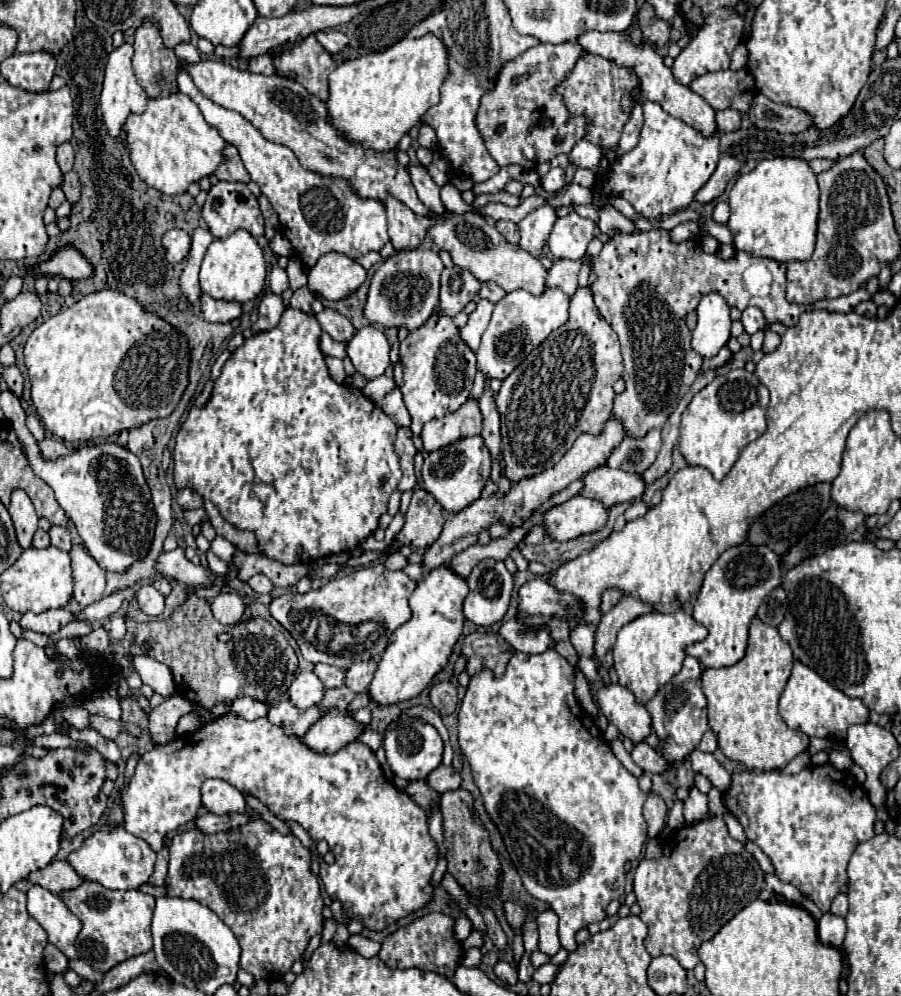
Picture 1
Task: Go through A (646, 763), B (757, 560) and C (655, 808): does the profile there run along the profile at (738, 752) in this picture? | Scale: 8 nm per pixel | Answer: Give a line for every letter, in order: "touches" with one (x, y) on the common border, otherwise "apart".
A: apart
B: touches (744, 653)
C: apart

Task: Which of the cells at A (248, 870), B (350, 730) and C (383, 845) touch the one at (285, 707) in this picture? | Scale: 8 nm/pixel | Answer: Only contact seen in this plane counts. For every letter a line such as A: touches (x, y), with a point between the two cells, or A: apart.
A: apart
B: touches (314, 723)
C: touches (282, 728)

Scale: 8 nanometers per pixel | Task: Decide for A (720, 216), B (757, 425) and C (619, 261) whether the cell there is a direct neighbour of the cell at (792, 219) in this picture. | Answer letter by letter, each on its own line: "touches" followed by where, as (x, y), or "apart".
A: touches (729, 210)
B: apart
C: touches (745, 252)

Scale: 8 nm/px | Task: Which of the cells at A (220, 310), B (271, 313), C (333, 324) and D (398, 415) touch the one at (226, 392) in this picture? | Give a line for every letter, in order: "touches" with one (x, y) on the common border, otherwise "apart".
A: apart
B: touches (275, 326)
C: touches (318, 322)
D: touches (387, 415)

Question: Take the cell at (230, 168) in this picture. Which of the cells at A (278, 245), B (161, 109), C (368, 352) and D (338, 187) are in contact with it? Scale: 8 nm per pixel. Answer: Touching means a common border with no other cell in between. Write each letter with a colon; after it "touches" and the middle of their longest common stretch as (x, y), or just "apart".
A: apart
B: touches (222, 159)
C: apart
D: touches (240, 159)

